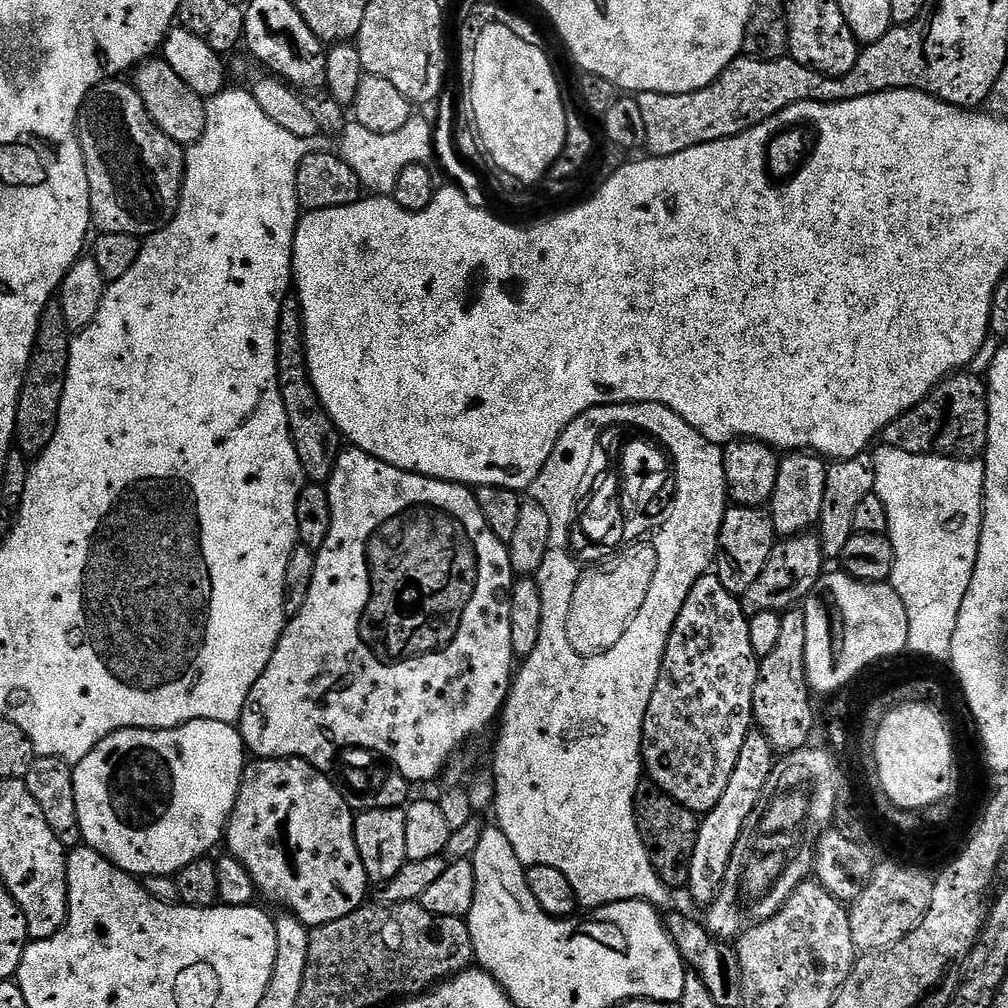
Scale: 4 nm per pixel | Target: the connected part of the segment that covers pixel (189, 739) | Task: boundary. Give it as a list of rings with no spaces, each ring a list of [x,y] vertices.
[[[191,720],[179,724],[176,728],[123,728],[110,734],[86,754],[86,758],[79,760],[72,769],[74,778],[74,802],[78,806],[78,826],[83,843],[96,852],[101,852],[111,864],[121,868],[124,872],[131,872],[137,878],[144,876],[175,877],[190,862],[207,857],[208,852],[216,843],[223,841],[226,836],[228,822],[232,818],[232,811],[236,808],[236,799],[240,793],[240,783],[244,780],[246,767],[246,749],[244,740],[240,737],[240,730],[236,724],[227,724],[217,720]]]

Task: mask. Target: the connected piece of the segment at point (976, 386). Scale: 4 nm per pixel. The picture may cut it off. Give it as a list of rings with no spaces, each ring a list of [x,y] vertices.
[[[953,374],[935,389],[934,395],[927,396],[915,408],[912,408],[882,433],[882,440],[887,447],[906,450],[915,456],[932,453],[951,454],[957,458],[976,458],[985,451],[988,443],[988,390],[983,379],[968,374]]]

